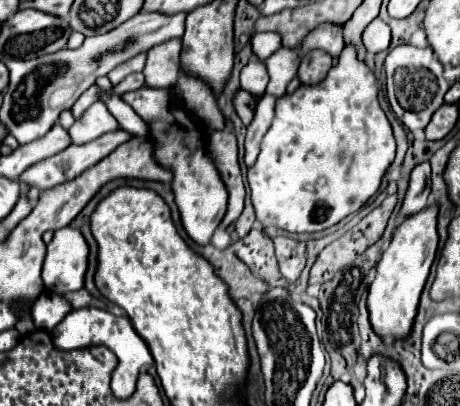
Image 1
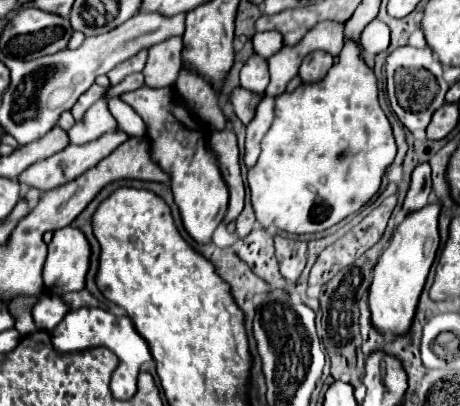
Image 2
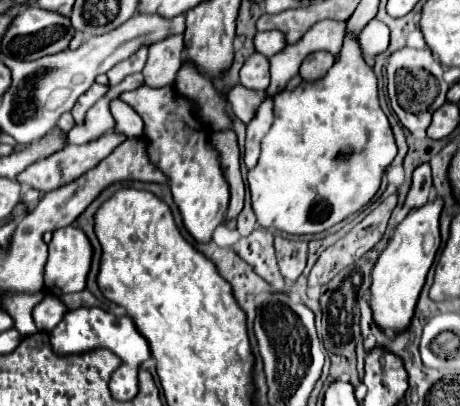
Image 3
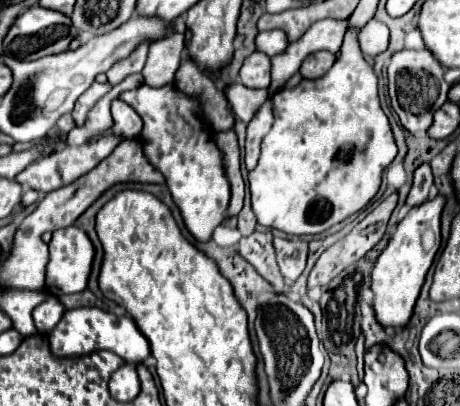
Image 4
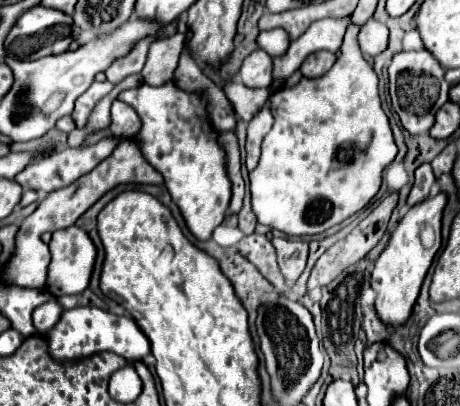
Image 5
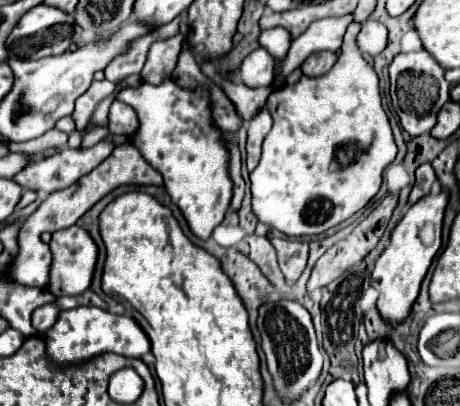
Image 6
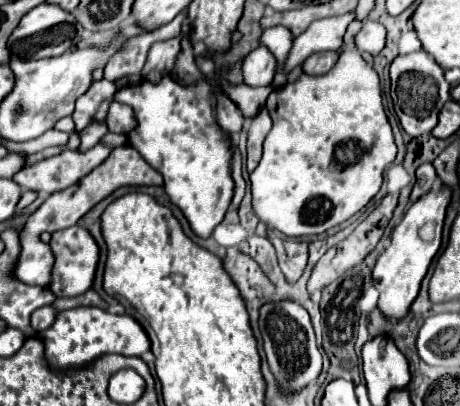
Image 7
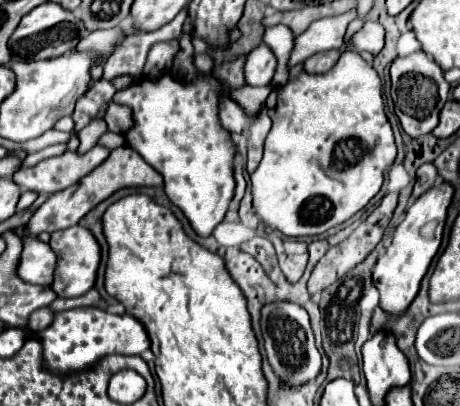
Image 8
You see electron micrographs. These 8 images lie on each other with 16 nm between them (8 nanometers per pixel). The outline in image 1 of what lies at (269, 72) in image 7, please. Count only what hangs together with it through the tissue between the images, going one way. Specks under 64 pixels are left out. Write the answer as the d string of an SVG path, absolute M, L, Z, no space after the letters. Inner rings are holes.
M252 56L248 60L248 64L242 68L240 72L240 86L244 90L248 90L250 94L264 94L266 86L268 86L268 70L264 68L264 60L260 60L258 56Z

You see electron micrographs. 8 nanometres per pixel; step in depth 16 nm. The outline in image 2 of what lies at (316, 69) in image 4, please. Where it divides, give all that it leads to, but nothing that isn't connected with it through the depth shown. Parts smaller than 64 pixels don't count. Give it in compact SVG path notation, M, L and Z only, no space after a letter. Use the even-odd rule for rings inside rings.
M322 50L310 52L304 58L298 74L300 74L300 78L304 82L316 82L316 80L322 80L326 76L326 72L332 68L332 64L334 64L334 56L332 54L322 52Z

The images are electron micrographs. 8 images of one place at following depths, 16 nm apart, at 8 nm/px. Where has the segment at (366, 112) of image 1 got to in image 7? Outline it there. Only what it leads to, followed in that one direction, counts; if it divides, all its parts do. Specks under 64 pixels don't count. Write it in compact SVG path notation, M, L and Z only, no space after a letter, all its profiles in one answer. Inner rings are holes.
M352 36L344 38L340 58L330 72L320 76L302 72L296 82L288 82L280 88L276 102L268 100L266 108L270 110L274 124L264 142L264 156L250 174L250 182L254 212L268 228L294 238L322 234L354 216L378 194L384 170L396 158L396 144L382 106L380 78L360 56Z

